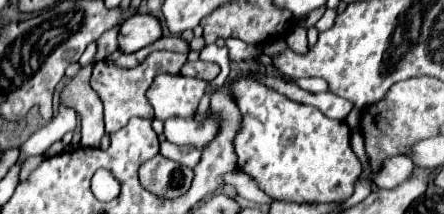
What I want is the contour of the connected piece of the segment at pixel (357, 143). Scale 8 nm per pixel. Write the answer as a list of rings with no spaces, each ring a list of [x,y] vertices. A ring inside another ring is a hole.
[[[353,131],[353,133],[351,133],[350,145],[353,147],[355,155],[363,161],[363,167],[365,167],[367,155],[365,155],[365,149],[363,149],[363,137],[361,137],[361,133],[359,133],[359,131]]]

